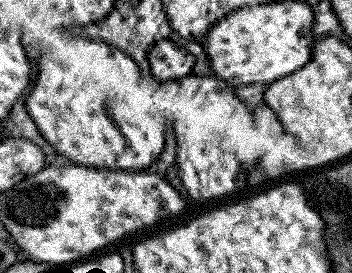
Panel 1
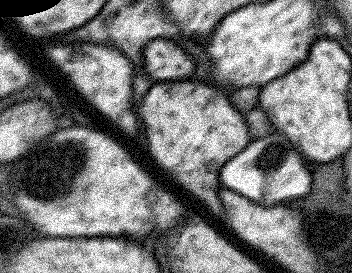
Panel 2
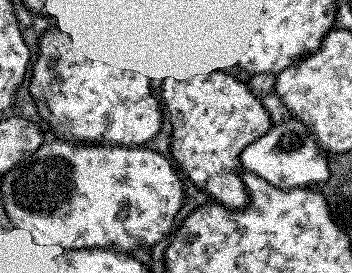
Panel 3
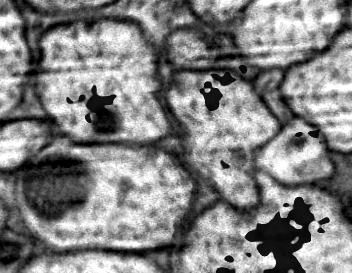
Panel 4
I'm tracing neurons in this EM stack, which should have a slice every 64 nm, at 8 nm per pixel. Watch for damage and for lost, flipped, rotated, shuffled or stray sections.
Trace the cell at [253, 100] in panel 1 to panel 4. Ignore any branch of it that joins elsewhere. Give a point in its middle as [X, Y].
[269, 80]

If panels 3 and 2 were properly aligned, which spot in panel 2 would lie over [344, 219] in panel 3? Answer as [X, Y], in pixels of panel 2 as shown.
[322, 238]

